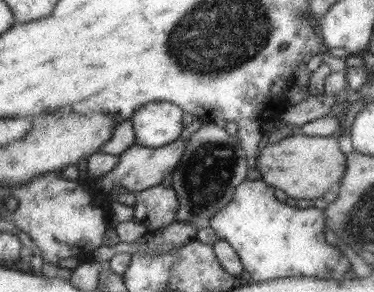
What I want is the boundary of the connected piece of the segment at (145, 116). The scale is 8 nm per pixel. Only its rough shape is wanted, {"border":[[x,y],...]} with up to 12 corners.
{"border":[[145,103],[130,117],[135,143],[164,147],[178,139],[182,110]]}

